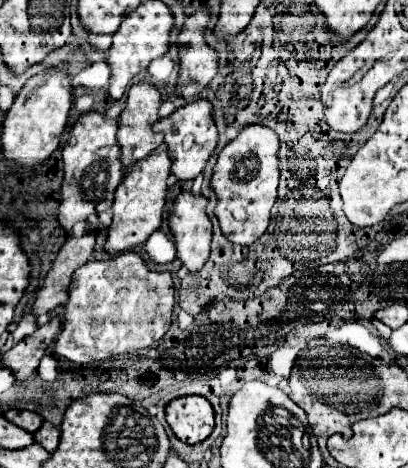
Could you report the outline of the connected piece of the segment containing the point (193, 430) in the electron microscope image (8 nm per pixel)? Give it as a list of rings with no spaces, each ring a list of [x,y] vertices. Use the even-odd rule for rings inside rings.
[[[182,396],[166,406],[166,422],[182,442],[200,444],[214,430],[214,410],[202,396]]]

